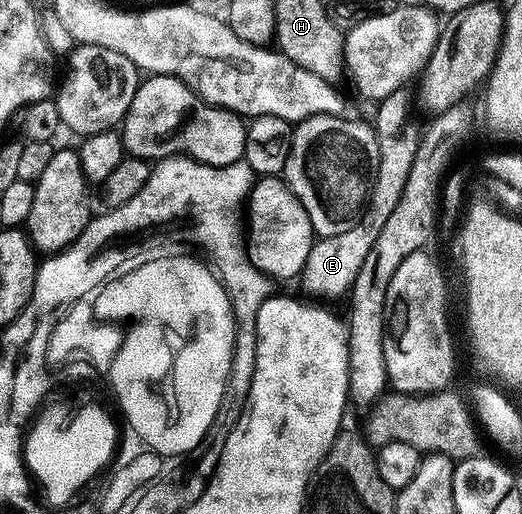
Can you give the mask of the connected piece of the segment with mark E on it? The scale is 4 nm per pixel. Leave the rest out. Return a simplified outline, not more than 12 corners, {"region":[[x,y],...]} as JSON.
{"region":[[407,91],[379,101],[380,161],[368,203],[342,234],[319,237],[300,272],[305,297],[347,297],[386,226],[417,137]]}

